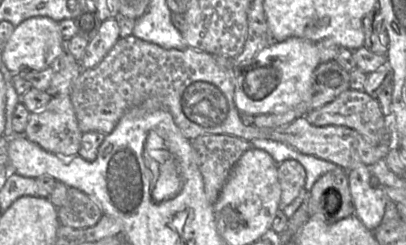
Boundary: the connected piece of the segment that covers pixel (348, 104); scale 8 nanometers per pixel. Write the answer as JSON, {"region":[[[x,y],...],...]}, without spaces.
{"region":[[[348,88],[333,101],[304,116],[315,126],[354,129],[373,145],[384,139],[384,115],[376,98],[363,90]]]}

